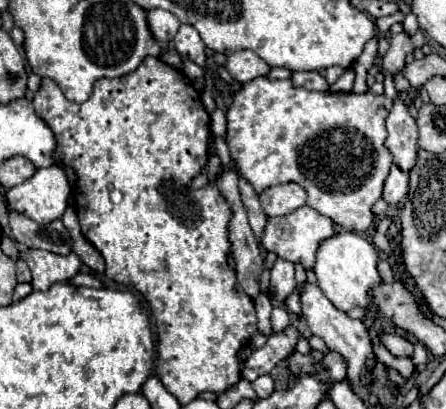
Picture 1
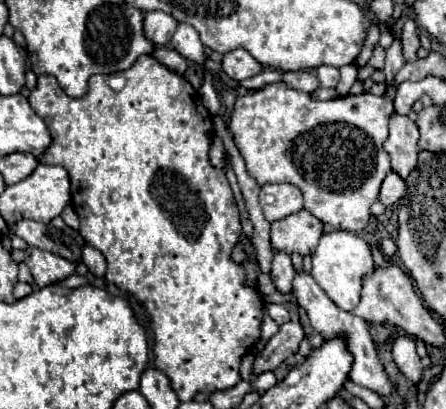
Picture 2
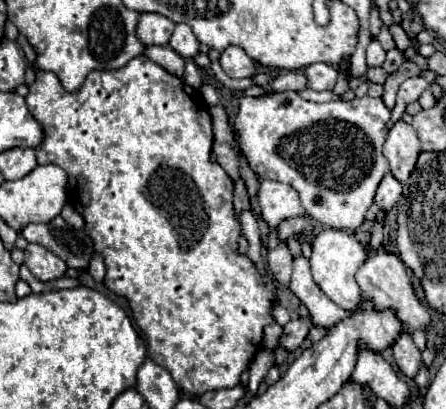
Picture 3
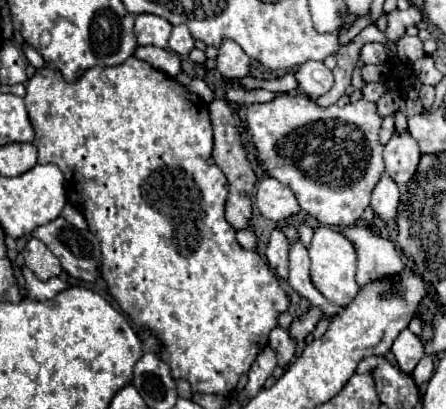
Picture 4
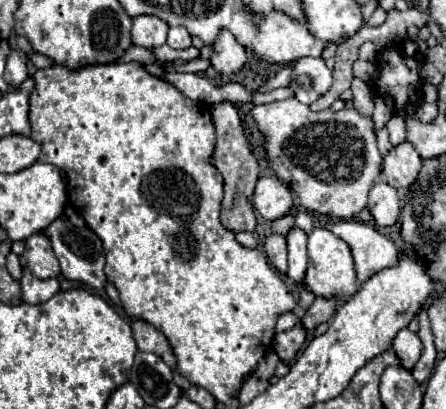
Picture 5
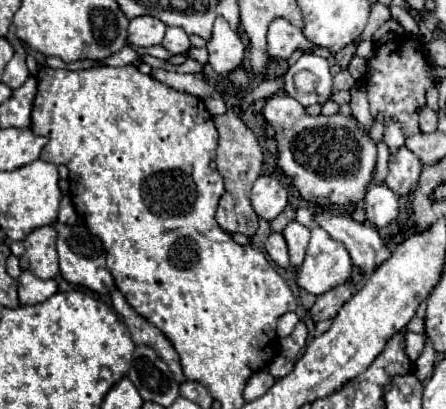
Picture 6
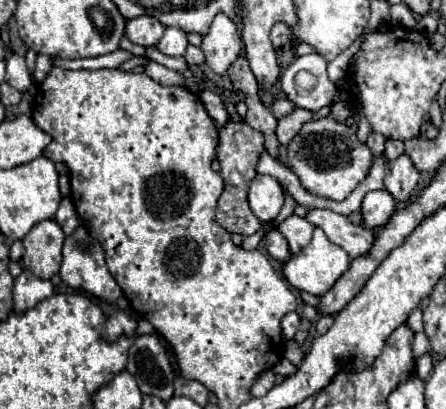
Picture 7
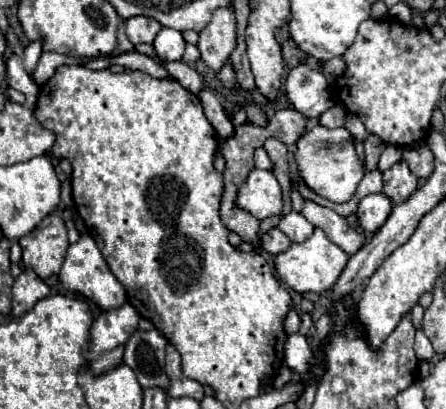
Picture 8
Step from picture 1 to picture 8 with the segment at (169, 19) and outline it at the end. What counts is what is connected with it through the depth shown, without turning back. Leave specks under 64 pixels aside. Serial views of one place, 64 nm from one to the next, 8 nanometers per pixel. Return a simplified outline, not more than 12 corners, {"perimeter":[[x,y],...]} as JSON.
{"perimeter":[[148,16],[124,24],[132,44],[152,44],[162,24]]}

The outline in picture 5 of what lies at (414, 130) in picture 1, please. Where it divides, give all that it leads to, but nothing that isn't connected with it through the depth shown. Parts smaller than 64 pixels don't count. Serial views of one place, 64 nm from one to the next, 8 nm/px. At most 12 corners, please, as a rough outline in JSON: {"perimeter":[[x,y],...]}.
{"perimeter":[[404,140],[384,156],[386,182],[408,190],[422,168],[416,148]]}

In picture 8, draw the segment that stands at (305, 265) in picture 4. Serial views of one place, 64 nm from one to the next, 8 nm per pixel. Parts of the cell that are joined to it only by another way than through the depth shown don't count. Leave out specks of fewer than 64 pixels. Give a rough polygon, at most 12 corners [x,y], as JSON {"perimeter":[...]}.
{"perimeter":[[290,212],[278,228],[290,242],[304,242],[314,226],[298,212]]}

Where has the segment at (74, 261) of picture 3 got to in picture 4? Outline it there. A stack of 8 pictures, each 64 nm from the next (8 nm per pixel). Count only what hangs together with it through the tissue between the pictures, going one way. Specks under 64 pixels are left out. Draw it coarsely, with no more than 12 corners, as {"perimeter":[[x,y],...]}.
{"perimeter":[[58,216],[34,228],[70,276],[88,282],[102,266],[100,242]]}

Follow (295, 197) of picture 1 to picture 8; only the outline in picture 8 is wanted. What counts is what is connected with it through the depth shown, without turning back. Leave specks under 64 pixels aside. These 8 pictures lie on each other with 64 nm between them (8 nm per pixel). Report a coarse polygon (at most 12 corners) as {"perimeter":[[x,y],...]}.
{"perimeter":[[254,168],[238,190],[238,206],[258,220],[282,212],[272,172]]}

